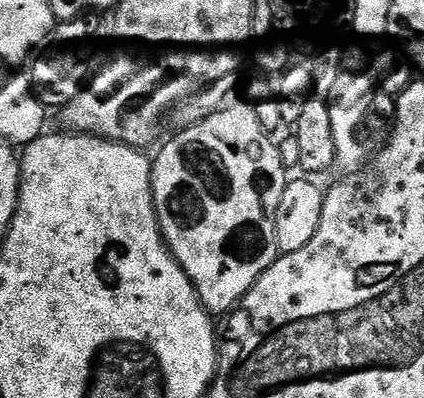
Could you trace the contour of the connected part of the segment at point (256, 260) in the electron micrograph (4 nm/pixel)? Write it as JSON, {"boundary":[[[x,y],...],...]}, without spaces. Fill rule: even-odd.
{"boundary":[[[226,104],[215,115],[203,119],[203,123],[193,125],[190,129],[180,130],[165,146],[160,146],[161,154],[157,161],[152,162],[153,167],[153,202],[157,212],[157,222],[161,228],[161,238],[165,240],[165,247],[170,255],[177,261],[179,267],[187,279],[193,284],[193,290],[197,293],[197,298],[201,300],[201,305],[205,312],[210,315],[228,314],[230,311],[240,306],[241,300],[251,291],[251,287],[274,265],[279,256],[277,244],[275,243],[275,211],[279,211],[279,199],[283,199],[283,191],[287,184],[287,170],[281,162],[280,148],[273,145],[274,138],[265,132],[257,118],[257,110],[252,104],[229,105]]]}

